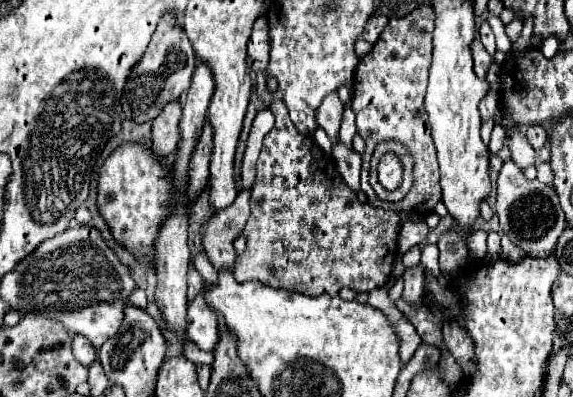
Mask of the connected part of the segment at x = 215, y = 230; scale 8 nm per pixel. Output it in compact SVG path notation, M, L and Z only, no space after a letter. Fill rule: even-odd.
M239 191L231 207L215 211L201 225L203 249L215 269L233 269L237 257L233 241L243 233L247 219L249 219L249 191Z

